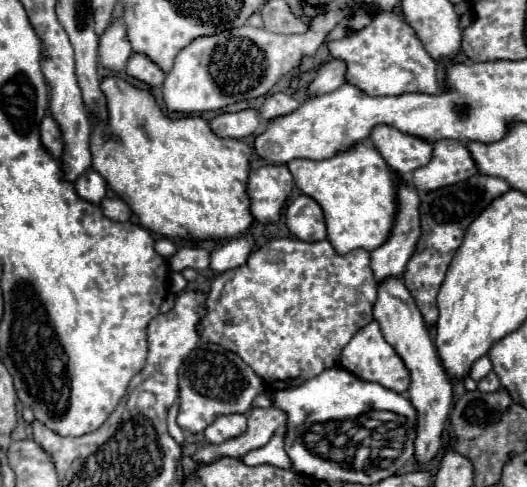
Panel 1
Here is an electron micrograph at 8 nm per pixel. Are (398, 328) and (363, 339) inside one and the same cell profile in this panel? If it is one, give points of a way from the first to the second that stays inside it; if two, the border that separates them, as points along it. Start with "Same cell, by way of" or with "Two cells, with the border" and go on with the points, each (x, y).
Two cells, with the border (374, 321), (378, 322), (386, 342), (392, 345), (392, 348), (402, 358), (410, 373), (410, 387), (406, 394)

